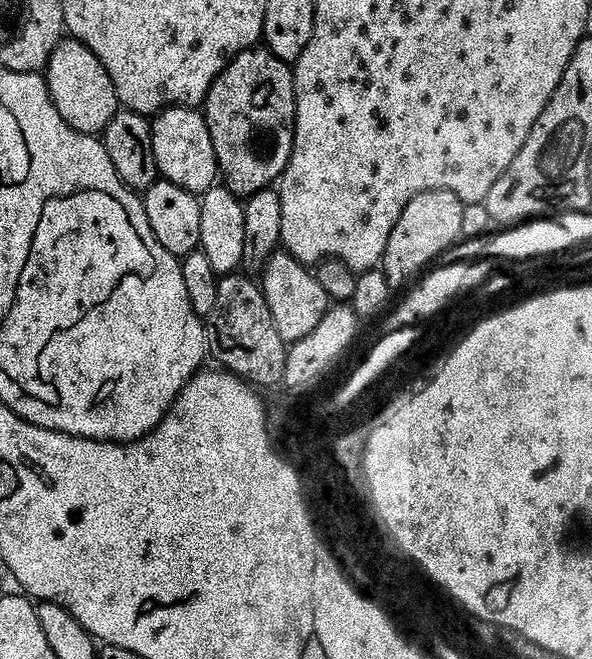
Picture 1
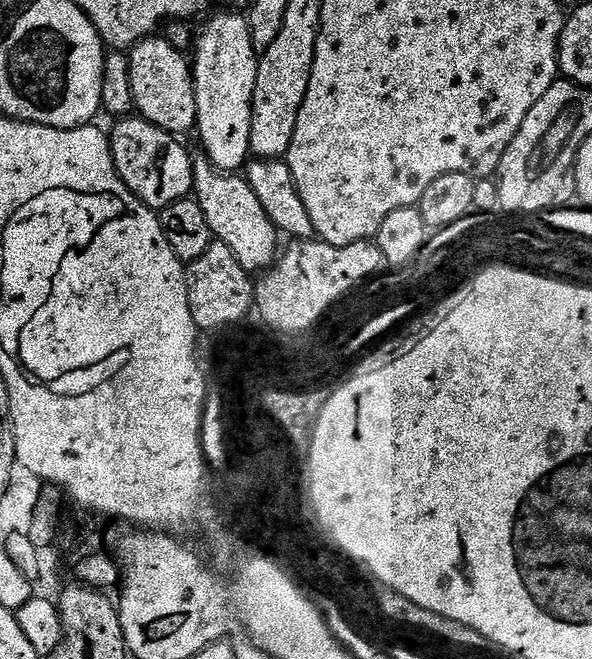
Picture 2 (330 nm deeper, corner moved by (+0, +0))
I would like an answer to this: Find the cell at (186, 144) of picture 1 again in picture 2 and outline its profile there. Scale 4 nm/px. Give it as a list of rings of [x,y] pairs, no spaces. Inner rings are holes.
[[[153,34],[140,40],[127,53],[130,62],[130,90],[134,90],[134,108],[145,120],[177,138],[196,127],[196,99],[192,66],[185,53],[174,50],[163,35]]]

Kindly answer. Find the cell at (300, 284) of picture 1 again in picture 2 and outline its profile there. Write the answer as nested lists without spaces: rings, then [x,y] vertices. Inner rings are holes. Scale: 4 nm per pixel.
[[[200,158],[192,166],[192,192],[194,199],[202,206],[202,214],[206,214],[206,222],[210,222],[213,237],[230,246],[230,250],[234,250],[234,258],[238,258],[238,262],[245,270],[250,274],[260,274],[276,263],[278,233],[270,222],[266,210],[262,210],[262,202],[258,202],[254,190],[250,190],[248,181],[243,175],[220,172],[208,159]]]

